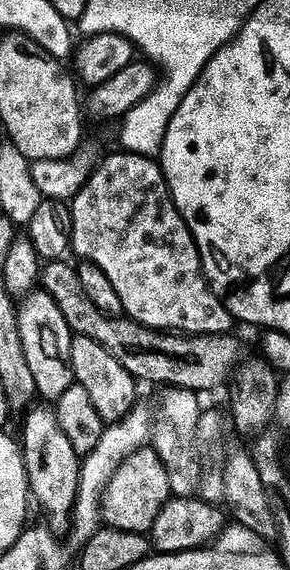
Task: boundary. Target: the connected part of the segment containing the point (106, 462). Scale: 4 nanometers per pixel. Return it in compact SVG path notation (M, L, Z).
M142 403L135 405L127 417L107 424L106 430L102 432L100 443L96 443L96 450L83 458L77 503L74 504L72 514L72 526L74 525L72 541L76 547L86 545L88 539L92 539L96 531L101 528L102 496L112 475L120 467L120 463L124 463L124 459L128 459L136 451L147 448L151 444L155 414L149 413L144 405Z

